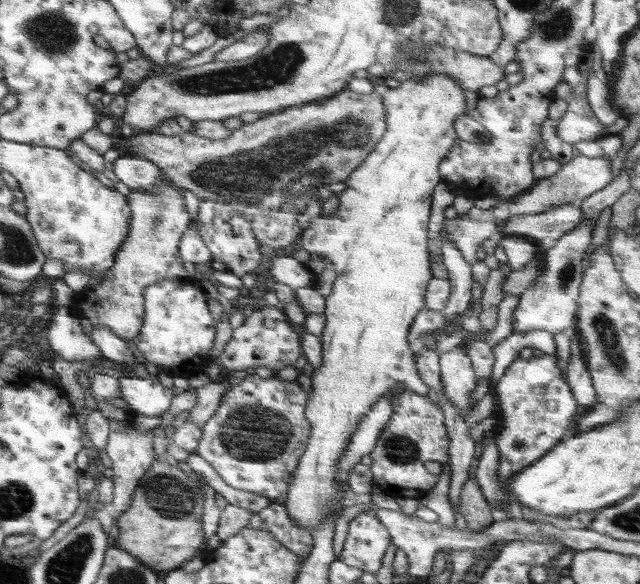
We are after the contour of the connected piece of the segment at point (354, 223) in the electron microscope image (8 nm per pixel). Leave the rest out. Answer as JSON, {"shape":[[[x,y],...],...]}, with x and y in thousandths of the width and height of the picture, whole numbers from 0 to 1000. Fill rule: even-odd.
{"shape":[[[678,125],[672,132],[666,132],[663,139],[638,135],[638,139],[625,140],[625,146],[619,152],[611,152],[597,142],[586,144],[588,161],[594,161],[594,168],[600,170],[600,183],[606,190],[605,197],[605,224],[598,229],[597,240],[586,248],[586,255],[573,269],[570,277],[556,288],[548,296],[545,307],[539,310],[541,322],[533,330],[527,330],[525,336],[530,339],[530,358],[519,366],[519,370],[498,368],[488,375],[483,387],[473,396],[466,408],[464,421],[478,426],[484,435],[497,435],[503,440],[511,440],[522,452],[522,464],[525,466],[525,479],[520,485],[519,500],[516,505],[508,509],[508,527],[506,543],[509,545],[509,555],[506,567],[502,575],[502,596],[503,596],[503,615],[502,623],[489,635],[486,642],[488,652],[488,680],[481,680],[481,721],[488,721],[488,755],[481,760],[481,776],[475,777],[475,789],[469,791],[469,810],[463,810],[463,817],[455,817],[456,822],[456,844],[450,844],[450,851],[444,853],[444,863],[453,889],[458,889],[469,904],[478,908],[478,911],[491,911],[494,904],[505,896],[505,889],[511,885],[511,878],[517,875],[517,858],[530,858],[533,868],[544,868],[545,865],[559,865],[569,861],[581,861],[578,846],[556,846],[547,841],[547,836],[538,837],[533,827],[527,822],[530,817],[530,783],[536,779],[539,765],[548,755],[552,741],[558,738],[563,719],[575,707],[581,695],[597,680],[598,673],[603,673],[608,666],[620,661],[620,656],[627,652],[633,659],[633,664],[639,671],[652,675],[663,675],[667,678],[670,663],[656,649],[653,635],[650,635],[650,625],[647,625],[647,608],[638,594],[638,567],[641,567],[641,553],[647,550],[647,543],[653,539],[653,526],[664,526],[666,521],[666,491],[669,491],[669,481],[675,478],[675,466],[672,464],[672,447],[669,447],[669,402],[666,402],[666,392],[669,392],[669,368],[672,368],[672,351],[675,351],[675,330],[678,330],[678,320],[688,313],[688,298],[684,296],[684,283],[702,265],[702,259],[708,252],[708,247],[716,241],[714,231],[709,221],[709,207],[716,200],[725,199],[728,190],[728,170],[725,170],[725,152],[706,135],[706,132],[697,132],[697,128],[688,128],[688,125]]]}

